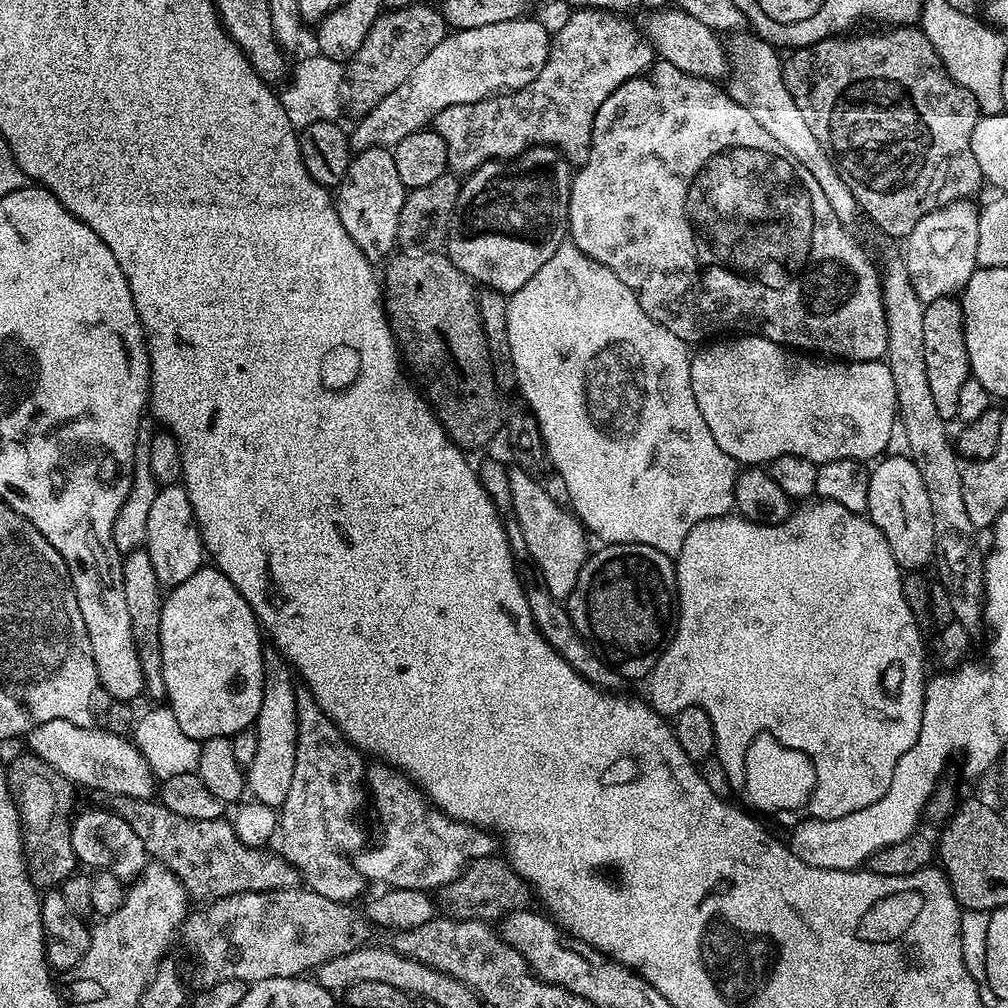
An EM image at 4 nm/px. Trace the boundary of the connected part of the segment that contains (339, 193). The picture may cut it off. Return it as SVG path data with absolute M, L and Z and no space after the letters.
M368 148L353 155L342 182L335 189L334 199L338 218L342 218L342 226L346 226L346 234L354 238L358 250L362 250L368 260L383 261L397 247L398 218L405 195L404 183L398 178L398 169L394 167L389 149Z

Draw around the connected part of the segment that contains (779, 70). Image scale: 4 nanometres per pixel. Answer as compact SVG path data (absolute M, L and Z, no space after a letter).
M746 30L727 37L726 51L728 54L726 77L728 96L734 98L738 106L746 106L754 122L764 127L789 154L794 154L794 158L798 158L798 162L806 166L806 170L810 170L814 182L818 182L822 194L826 194L826 202L830 202L830 210L834 210L834 214L844 225L852 226L856 216L861 215L860 206L856 203L854 194L850 194L850 186L846 186L846 182L840 177L840 172L832 161L832 157L820 145L818 138L814 138L814 133L810 131L806 118L802 118L802 110L798 110L794 98L790 98L790 90L786 90L784 81L781 53L773 45L767 44L759 36Z

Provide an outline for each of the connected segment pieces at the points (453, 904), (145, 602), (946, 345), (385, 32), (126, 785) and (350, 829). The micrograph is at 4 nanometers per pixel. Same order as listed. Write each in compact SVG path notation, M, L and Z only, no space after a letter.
M493 854L483 860L473 860L456 878L438 892L438 908L445 917L454 920L482 920L499 922L512 912L523 912L529 907L530 889L508 863L507 859Z
M141 546L123 557L122 590L126 590L126 611L130 614L130 634L138 654L138 662L144 675L144 692L152 695L153 701L165 699L164 679L162 678L162 650L160 649L160 627L162 626L162 606L164 596L158 578L154 578L154 565L150 563L147 548Z
M956 296L934 298L934 302L924 305L924 330L926 333L926 375L930 384L931 397L935 409L945 422L956 420L958 397L962 386L970 378L972 367L968 361L966 338L964 337L964 311Z
M414 2L405 8L381 11L374 26L370 26L370 34L366 34L366 42L358 46L344 69L342 104L346 112L353 118L361 118L374 110L390 90L398 90L398 86L414 74L422 58L426 58L426 54L430 54L430 50L434 50L449 31L448 23L436 6L431 8L428 4Z
M55 720L42 722L42 726L32 729L27 733L27 740L27 751L31 755L42 758L42 762L50 765L57 775L77 785L80 783L84 788L93 788L96 792L108 791L109 797L128 796L131 800L150 800L157 795L157 777L152 775L146 758L142 758L128 736L107 732L102 726L83 728L74 726L74 722Z
M305 684L295 685L296 740L293 777L286 800L278 810L278 841L280 854L288 864L300 872L305 887L321 894L331 901L351 903L363 892L366 881L355 868L350 855L361 851L365 845L364 834L355 821L356 810L360 806L362 788L358 786L358 776L362 774L359 751L345 739L336 723L322 711L313 692Z

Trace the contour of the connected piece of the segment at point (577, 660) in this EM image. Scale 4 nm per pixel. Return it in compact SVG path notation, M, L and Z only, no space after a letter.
M484 460L481 464L478 464L478 475L482 486L486 490L486 494L490 494L490 498L498 510L500 521L504 524L508 545L513 556L517 559L516 572L520 575L520 580L524 583L526 602L530 606L530 615L532 615L532 620L536 624L536 629L542 634L542 638L546 638L548 645L559 656L566 658L566 662L570 666L574 666L574 670L579 676L586 678L598 688L605 690L619 689L618 686L622 683L620 673L587 640L580 637L578 630L574 626L574 622L570 618L567 607L550 594L550 590L546 586L546 582L542 578L538 566L531 559L530 546L526 546L526 538L523 537L522 530L515 520L514 500L510 498L509 465L504 465L500 460Z

